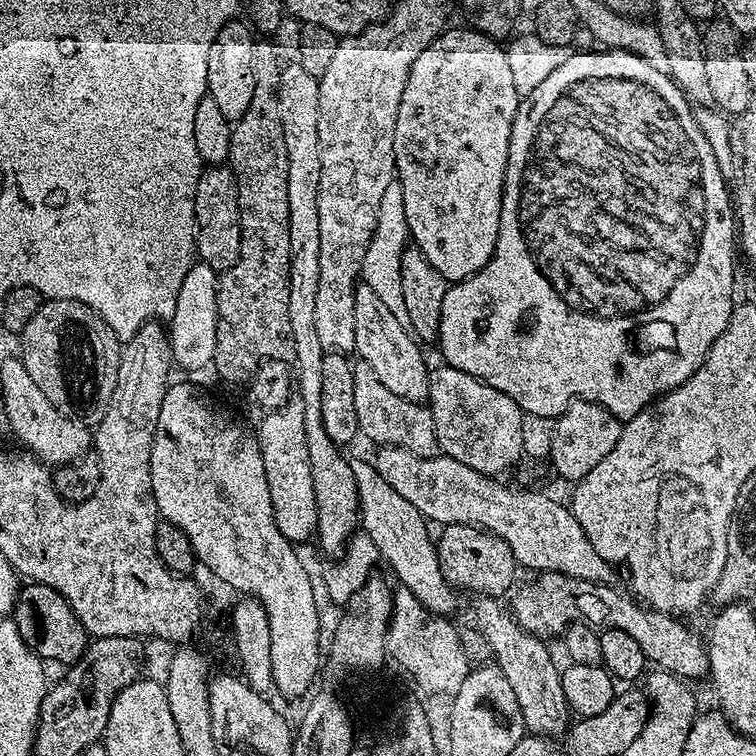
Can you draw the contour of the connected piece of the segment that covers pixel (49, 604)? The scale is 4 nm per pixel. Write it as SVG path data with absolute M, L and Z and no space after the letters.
M28 582L16 593L16 605L12 611L18 634L22 634L22 642L32 652L40 657L41 661L57 660L63 666L75 663L84 653L90 643L88 631L78 622L74 610L58 590L45 584Z

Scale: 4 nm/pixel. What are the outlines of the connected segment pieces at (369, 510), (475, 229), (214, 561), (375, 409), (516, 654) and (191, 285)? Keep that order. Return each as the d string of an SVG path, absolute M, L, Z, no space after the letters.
M353 459L351 465L354 470L354 482L358 486L358 524L363 535L372 539L383 563L388 563L396 571L401 589L414 594L414 598L418 598L418 602L422 602L422 606L433 616L451 617L451 612L456 608L458 592L444 581L436 545L433 537L428 537L429 521L425 520L424 515L414 506L410 506L410 502L406 502L406 498L402 498L398 490L393 490L388 485L386 478L378 474L371 459Z
M471 27L452 28L440 33L418 58L414 58L414 66L410 66L410 78L406 78L406 90L402 90L402 102L398 102L398 122L394 122L394 158L396 159L395 179L402 186L402 202L406 202L406 222L411 243L426 254L426 262L442 274L442 278L449 282L465 280L474 275L494 254L494 246L498 238L498 226L502 214L502 194L504 193L504 179L506 178L506 162L510 154L510 134L514 126L516 111L521 97L514 86L514 77L510 70L510 58L503 47L499 48L497 41L483 32L477 32Z
M169 383L166 394L162 398L162 414L158 414L158 426L154 430L154 442L150 450L150 478L152 489L156 499L156 511L165 520L169 520L178 530L190 538L190 546L194 546L194 554L201 565L204 564L224 584L229 584L236 594L247 594L249 597L259 600L266 610L266 618L270 622L270 662L274 665L274 682L276 692L284 696L300 696L316 680L316 671L322 668L322 652L320 656L320 608L316 605L316 596L312 593L312 580L300 561L300 556L295 552L293 541L287 540L278 530L274 522L274 510L270 502L270 486L266 486L266 470L262 470L262 454L260 453L260 441L236 424L236 420L224 408L219 408L208 396L203 396L192 384Z
M360 362L353 367L354 374L354 410L358 410L359 435L373 440L373 445L389 448L405 448L415 456L437 455L438 445L432 411L424 404L415 404L406 398L398 398L398 394L386 390L382 382L378 382L378 374L370 370L370 366Z
M481 596L473 599L472 616L474 627L490 642L492 660L495 667L506 674L510 686L514 690L514 698L518 700L520 713L524 719L525 729L531 735L543 738L563 737L570 727L568 703L562 694L560 681L561 669L556 668L552 656L543 639L522 630L522 626L507 607L500 605L499 599Z
M203 262L193 263L192 269L182 278L182 286L178 286L178 302L174 302L174 314L167 321L168 341L172 347L172 362L177 369L185 368L188 372L200 372L216 359L216 339L218 338L218 290L216 282L218 273L210 265Z

